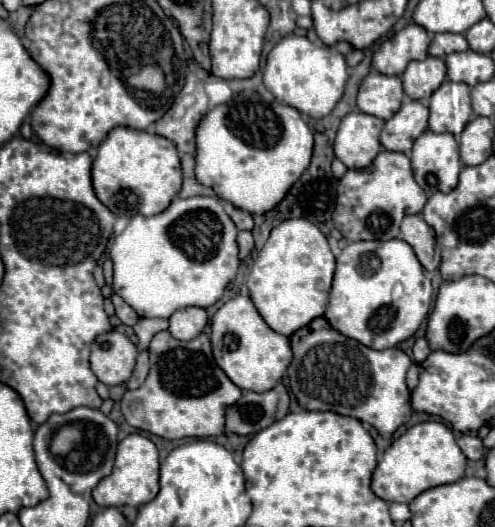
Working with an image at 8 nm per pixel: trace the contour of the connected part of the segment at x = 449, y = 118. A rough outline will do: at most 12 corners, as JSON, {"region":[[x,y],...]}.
{"region":[[443,81],[429,97],[429,129],[461,135],[469,85]]}

